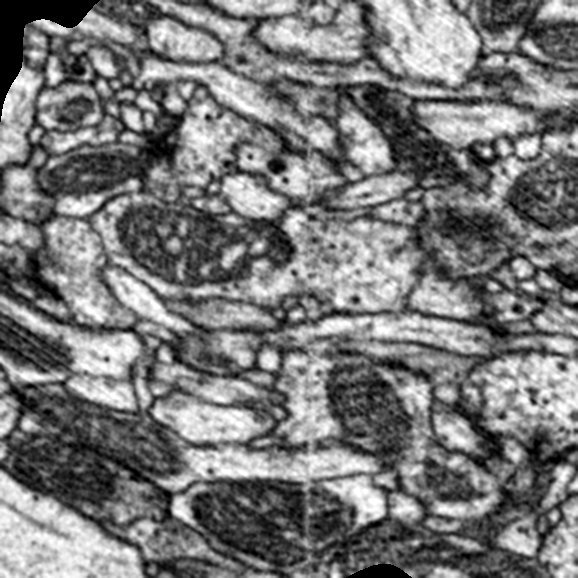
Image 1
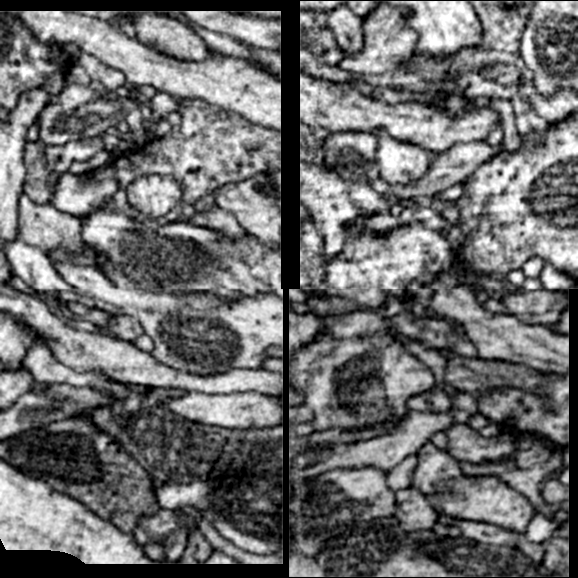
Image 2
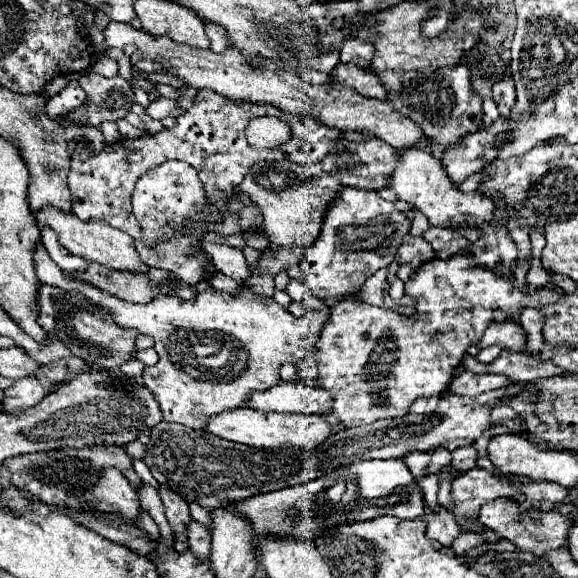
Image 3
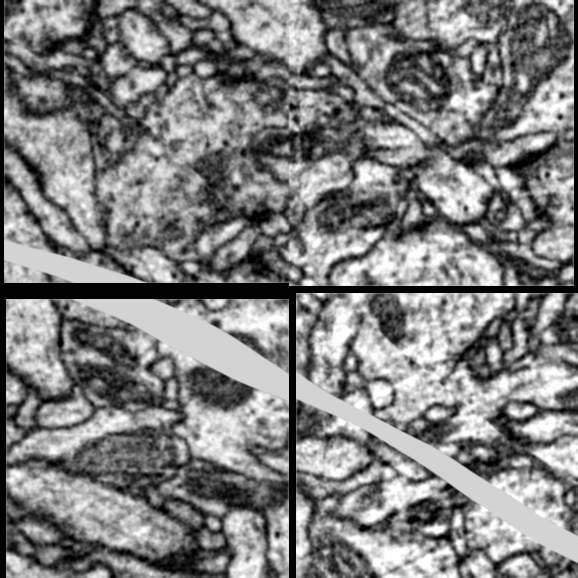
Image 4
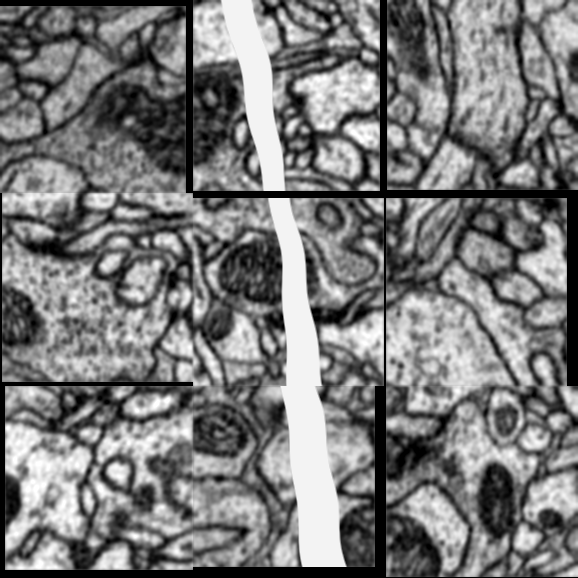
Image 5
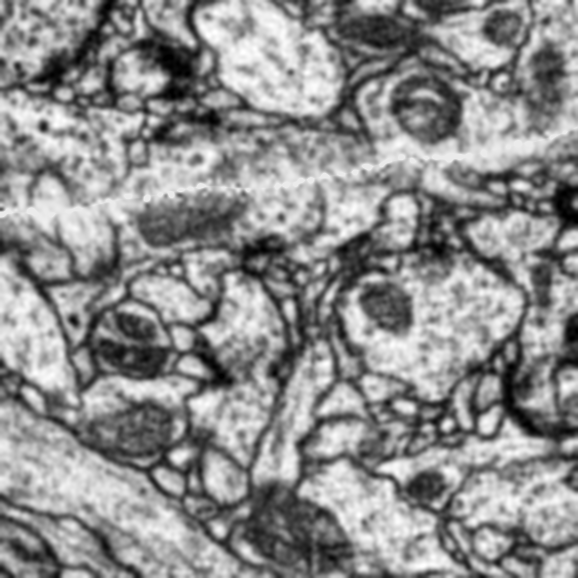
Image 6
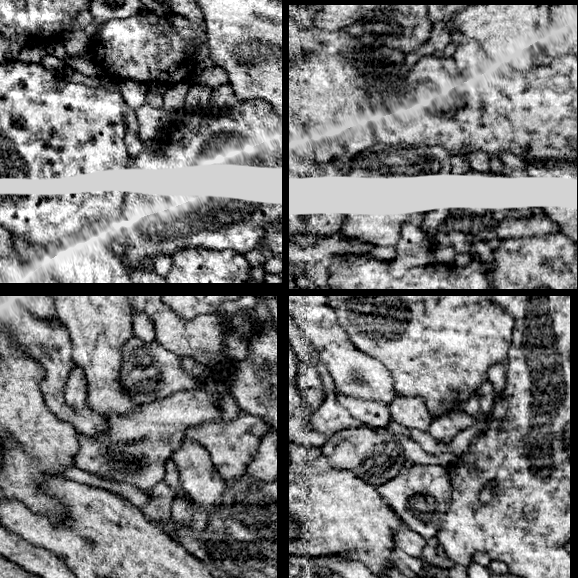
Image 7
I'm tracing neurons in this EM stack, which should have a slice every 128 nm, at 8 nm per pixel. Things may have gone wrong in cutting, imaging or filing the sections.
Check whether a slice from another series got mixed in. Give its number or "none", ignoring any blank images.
5

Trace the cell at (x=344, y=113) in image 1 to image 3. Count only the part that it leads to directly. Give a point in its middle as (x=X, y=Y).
(x=420, y=180)

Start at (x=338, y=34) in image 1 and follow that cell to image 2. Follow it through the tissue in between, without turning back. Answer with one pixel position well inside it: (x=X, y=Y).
(x=386, y=42)

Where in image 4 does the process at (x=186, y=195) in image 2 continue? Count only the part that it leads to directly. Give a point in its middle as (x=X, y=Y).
(x=196, y=143)

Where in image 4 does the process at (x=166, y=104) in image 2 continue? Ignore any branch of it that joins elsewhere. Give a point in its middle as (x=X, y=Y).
(x=124, y=90)

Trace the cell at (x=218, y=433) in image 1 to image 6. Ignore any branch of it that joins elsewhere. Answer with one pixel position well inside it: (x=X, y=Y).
(x=367, y=445)

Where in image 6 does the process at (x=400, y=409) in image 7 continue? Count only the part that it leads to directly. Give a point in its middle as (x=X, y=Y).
(x=375, y=388)

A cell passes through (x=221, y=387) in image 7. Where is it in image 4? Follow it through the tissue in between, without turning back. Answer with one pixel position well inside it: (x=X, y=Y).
(x=127, y=449)

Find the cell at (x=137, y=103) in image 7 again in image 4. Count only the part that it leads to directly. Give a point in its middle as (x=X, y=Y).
(x=117, y=62)

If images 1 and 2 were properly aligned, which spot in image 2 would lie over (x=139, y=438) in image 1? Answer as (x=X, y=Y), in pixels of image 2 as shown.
(x=133, y=423)

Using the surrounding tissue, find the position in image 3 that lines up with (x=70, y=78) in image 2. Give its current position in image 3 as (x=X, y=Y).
(x=78, y=68)

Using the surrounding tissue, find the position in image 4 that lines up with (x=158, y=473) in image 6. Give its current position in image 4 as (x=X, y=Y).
(x=168, y=497)

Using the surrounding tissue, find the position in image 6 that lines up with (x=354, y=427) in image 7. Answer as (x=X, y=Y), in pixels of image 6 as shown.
(x=362, y=415)

